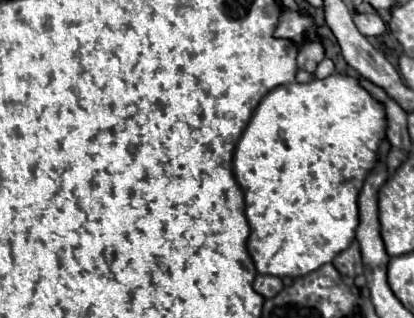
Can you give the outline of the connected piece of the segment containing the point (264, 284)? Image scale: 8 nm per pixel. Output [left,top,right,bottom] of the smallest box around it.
[252,274,282,298]

